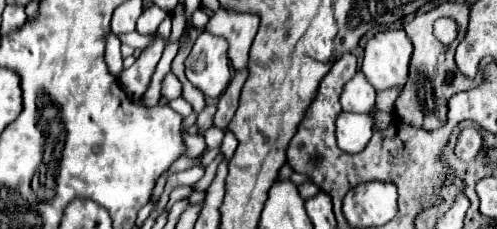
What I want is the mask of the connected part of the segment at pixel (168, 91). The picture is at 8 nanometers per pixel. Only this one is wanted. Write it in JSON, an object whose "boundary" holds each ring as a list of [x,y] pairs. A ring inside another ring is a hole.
{"boundary":[[[168,73],[168,75],[164,77],[164,81],[162,81],[162,91],[160,91],[160,95],[162,95],[164,99],[172,101],[172,99],[180,97],[180,93],[182,93],[182,85],[180,85],[180,81],[176,79],[174,73]]]}

